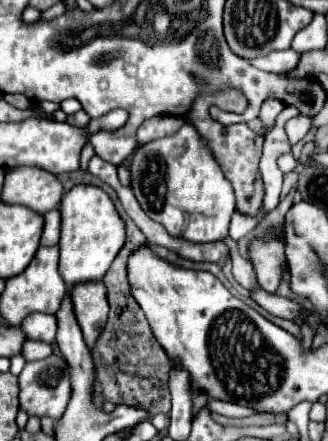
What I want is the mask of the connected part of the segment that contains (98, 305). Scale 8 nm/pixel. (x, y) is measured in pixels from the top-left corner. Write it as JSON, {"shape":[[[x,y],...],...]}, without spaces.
{"shape":[[[80,283],[70,289],[70,299],[74,305],[78,325],[84,333],[84,341],[92,349],[108,317],[106,287],[104,283]]]}

